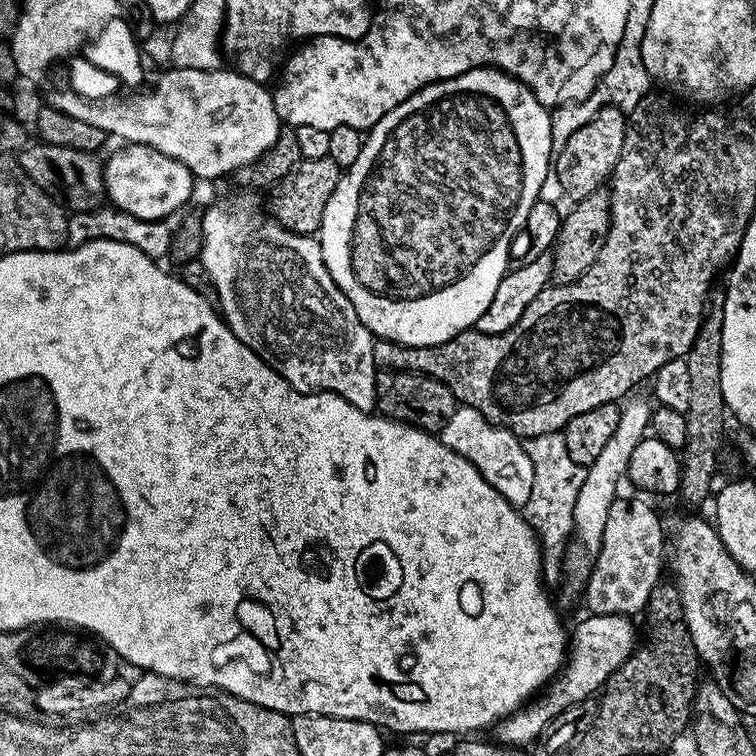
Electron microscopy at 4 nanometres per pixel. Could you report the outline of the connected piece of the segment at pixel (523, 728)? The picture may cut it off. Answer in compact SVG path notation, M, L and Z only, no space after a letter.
M588 614L585 617L573 632L571 629L570 647L567 649L566 659L558 679L549 683L519 712L513 712L511 716L507 716L505 720L495 725L495 739L499 743L507 744L510 748L535 745L555 716L562 714L562 710L566 710L571 704L591 701L607 684L608 679L631 658L632 652L638 646L638 639L636 640L636 628L629 617L614 614L601 616Z

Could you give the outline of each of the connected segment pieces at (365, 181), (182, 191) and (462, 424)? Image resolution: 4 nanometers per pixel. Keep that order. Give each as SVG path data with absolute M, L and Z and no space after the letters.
M471 68L466 74L458 74L449 80L439 80L437 84L428 84L426 87L420 89L419 92L415 92L410 98L406 98L406 102L394 106L394 110L387 112L385 116L370 129L364 137L362 154L358 154L354 166L350 166L343 175L341 175L340 181L330 195L330 200L326 204L325 212L322 214L318 239L320 249L322 250L322 258L326 262L326 270L330 270L330 278L334 278L338 290L342 290L342 294L346 294L346 298L350 298L350 306L354 306L354 314L358 314L358 318L371 330L373 337L381 340L393 340L399 344L409 344L410 346L418 346L421 348L422 346L446 342L450 338L457 336L460 332L467 332L475 326L478 318L482 318L482 313L486 310L486 306L490 306L491 300L494 299L494 290L498 290L498 282L502 282L505 272L509 271L510 256L508 260L508 251L512 248L512 239L518 234L521 235L524 223L526 222L526 214L530 214L530 206L534 206L534 202L540 199L540 188L544 182L549 179L550 165L554 160L551 138L552 112L545 108L542 102L538 102L538 98L534 98L534 94L525 84L516 79L516 77L500 71L499 68Z
M125 143L109 160L103 161L103 166L104 190L111 207L134 218L167 221L191 198L194 179L191 170L182 166L178 158L162 154L162 150L154 150L145 144Z
M458 406L450 422L446 422L446 426L439 432L438 439L474 465L482 478L486 478L486 482L490 482L490 486L505 496L514 508L523 509L530 498L530 490L534 490L534 466L530 462L530 454L526 454L521 437L491 424L482 418L482 414L478 414L478 410Z

